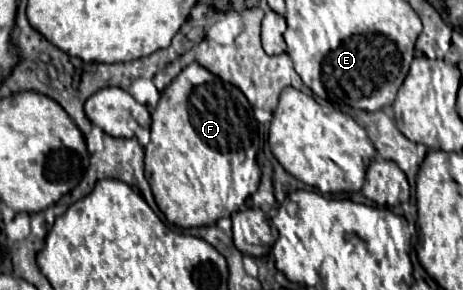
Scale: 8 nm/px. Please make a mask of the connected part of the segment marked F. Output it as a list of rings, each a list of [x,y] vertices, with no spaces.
[[[191,63],[171,81],[165,91],[161,91],[161,99],[151,113],[151,119],[151,138],[149,145],[144,147],[144,169],[147,169],[157,207],[169,223],[183,229],[215,225],[217,219],[229,217],[233,211],[238,211],[249,195],[257,191],[261,178],[256,159],[260,144],[257,132],[251,133],[253,139],[249,148],[229,149],[231,143],[247,143],[247,133],[255,131],[255,125],[247,125],[247,99],[235,85],[221,81],[199,63]]]

